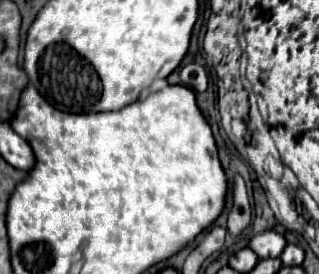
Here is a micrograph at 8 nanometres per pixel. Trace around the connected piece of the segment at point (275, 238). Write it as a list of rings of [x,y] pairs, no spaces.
[[[264,230],[264,232],[254,234],[254,236],[248,240],[248,246],[250,246],[250,250],[252,250],[258,258],[278,258],[280,252],[282,252],[284,246],[286,246],[286,240],[284,240],[282,234],[274,232],[274,230]]]

